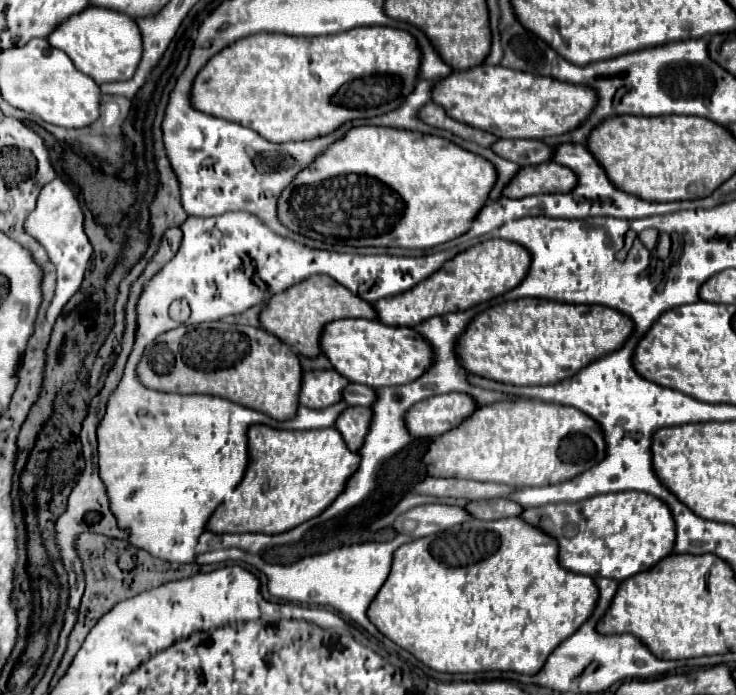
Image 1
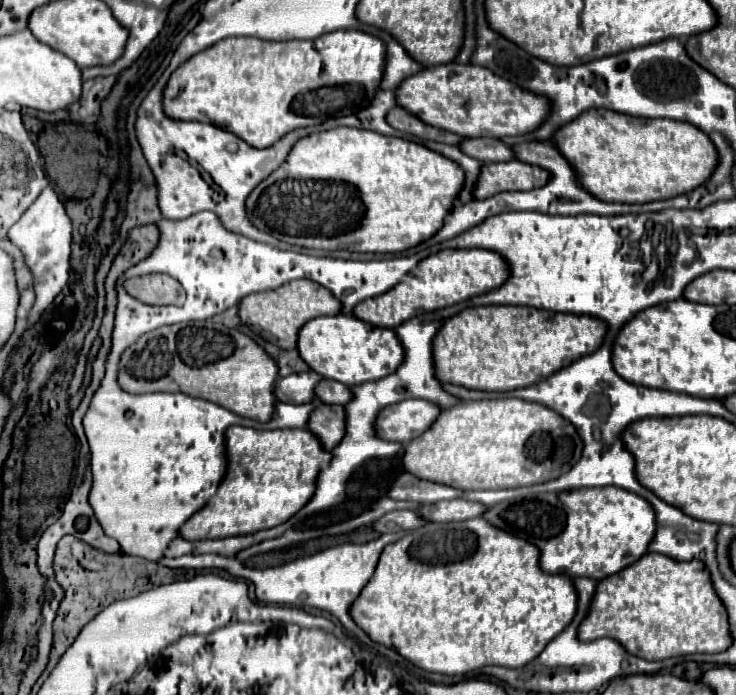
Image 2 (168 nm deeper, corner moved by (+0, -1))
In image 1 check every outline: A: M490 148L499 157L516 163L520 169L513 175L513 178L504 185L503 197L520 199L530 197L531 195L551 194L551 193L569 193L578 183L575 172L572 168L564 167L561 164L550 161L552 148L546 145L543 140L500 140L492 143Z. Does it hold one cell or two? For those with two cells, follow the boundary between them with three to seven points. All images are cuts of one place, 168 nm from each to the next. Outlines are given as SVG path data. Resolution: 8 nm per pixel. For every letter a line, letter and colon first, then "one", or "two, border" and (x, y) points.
A: two, border (549, 160), (537, 164), (523, 165), (520, 168)

